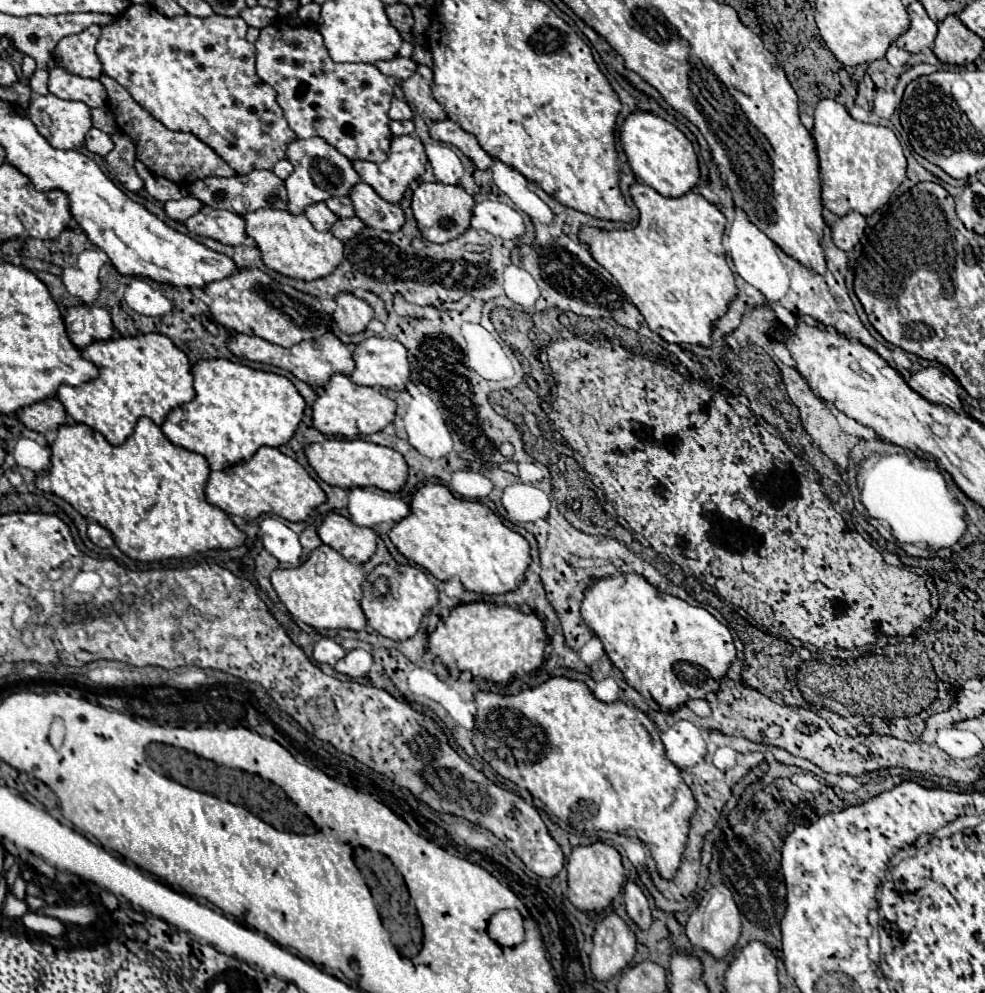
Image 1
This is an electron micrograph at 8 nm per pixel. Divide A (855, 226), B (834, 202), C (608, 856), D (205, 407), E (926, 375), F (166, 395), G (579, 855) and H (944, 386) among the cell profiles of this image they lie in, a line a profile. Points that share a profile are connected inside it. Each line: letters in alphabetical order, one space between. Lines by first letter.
A
B
C G
D
E H
F

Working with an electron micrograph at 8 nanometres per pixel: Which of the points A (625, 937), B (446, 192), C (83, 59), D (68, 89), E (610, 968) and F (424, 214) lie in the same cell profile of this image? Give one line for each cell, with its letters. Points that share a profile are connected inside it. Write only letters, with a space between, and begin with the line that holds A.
A E
B F
C
D

